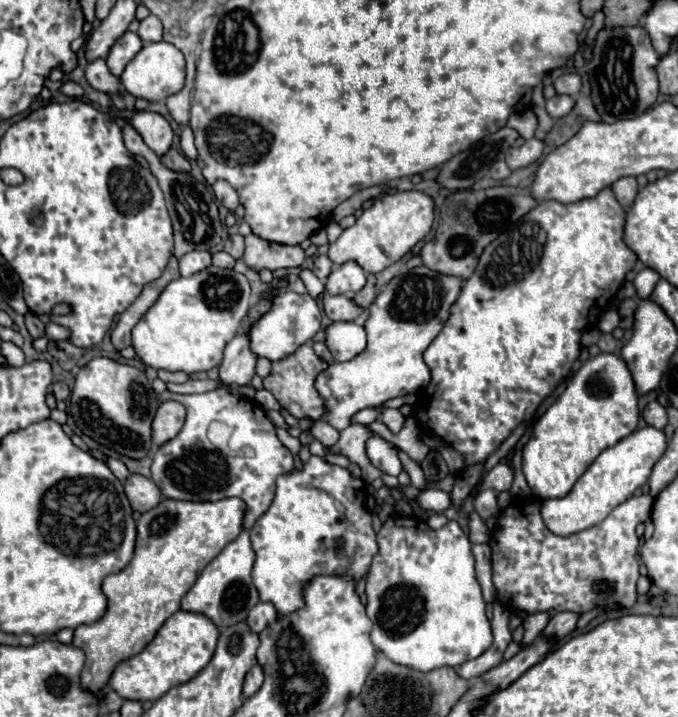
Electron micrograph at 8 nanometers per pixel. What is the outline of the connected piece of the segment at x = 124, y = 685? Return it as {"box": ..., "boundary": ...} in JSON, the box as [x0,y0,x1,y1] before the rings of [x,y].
{"box":[108,609,218,701],"boundary":[[[180,609],[166,619],[156,637],[138,655],[116,665],[108,685],[122,699],[156,701],[168,689],[172,689],[172,685],[182,685],[184,681],[190,681],[200,669],[204,669],[204,665],[208,665],[216,649],[218,635],[218,627],[208,617]]]}

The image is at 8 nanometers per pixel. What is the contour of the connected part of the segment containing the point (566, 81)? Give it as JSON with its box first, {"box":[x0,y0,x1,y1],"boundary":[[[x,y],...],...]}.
{"box":[556,73,582,95],"boundary":[[[566,73],[562,77],[558,77],[556,83],[556,93],[566,93],[566,95],[578,95],[582,87],[582,77],[578,73]]]}

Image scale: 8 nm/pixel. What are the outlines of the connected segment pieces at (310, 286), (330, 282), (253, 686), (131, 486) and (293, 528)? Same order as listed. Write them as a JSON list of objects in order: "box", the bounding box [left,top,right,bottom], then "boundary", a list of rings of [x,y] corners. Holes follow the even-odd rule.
[{"box":[300,269,324,299],"boundary":[[[302,269],[302,271],[300,271],[300,277],[302,277],[308,293],[310,293],[314,299],[318,299],[320,293],[324,291],[324,283],[322,283],[310,269]]]},{"box":[326,261,366,295],"boundary":[[[356,261],[342,263],[326,279],[326,291],[332,295],[354,295],[366,285],[366,273]]]},{"box":[244,663,264,699],"boundary":[[[256,663],[250,671],[248,671],[248,675],[246,675],[246,681],[244,681],[244,699],[248,699],[252,693],[256,693],[258,689],[260,689],[260,685],[262,685],[262,681],[264,681],[264,671],[262,671],[262,667]]]},{"box":[124,475,162,513],"boundary":[[[128,475],[124,489],[132,509],[138,513],[146,513],[148,509],[154,509],[162,501],[160,489],[144,475]]]},{"box":[250,455,378,615],"boundary":[[[312,455],[302,469],[294,469],[276,479],[276,495],[268,511],[252,525],[250,541],[256,553],[256,563],[252,569],[254,587],[260,593],[260,601],[274,603],[280,615],[288,615],[304,607],[304,587],[318,575],[354,575],[352,579],[358,583],[366,577],[370,561],[378,553],[372,513],[366,509],[366,481],[352,477],[344,467],[330,465],[322,457]],[[356,491],[364,491],[364,501]]]}]

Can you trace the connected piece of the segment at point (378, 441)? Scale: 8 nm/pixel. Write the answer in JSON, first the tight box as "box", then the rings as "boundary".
{"box":[368,437,402,477],"boundary":[[[372,437],[372,441],[368,441],[368,457],[372,461],[374,467],[378,467],[382,473],[386,475],[394,475],[398,477],[402,471],[402,463],[396,455],[396,449],[392,443],[384,441],[382,437]]]}

